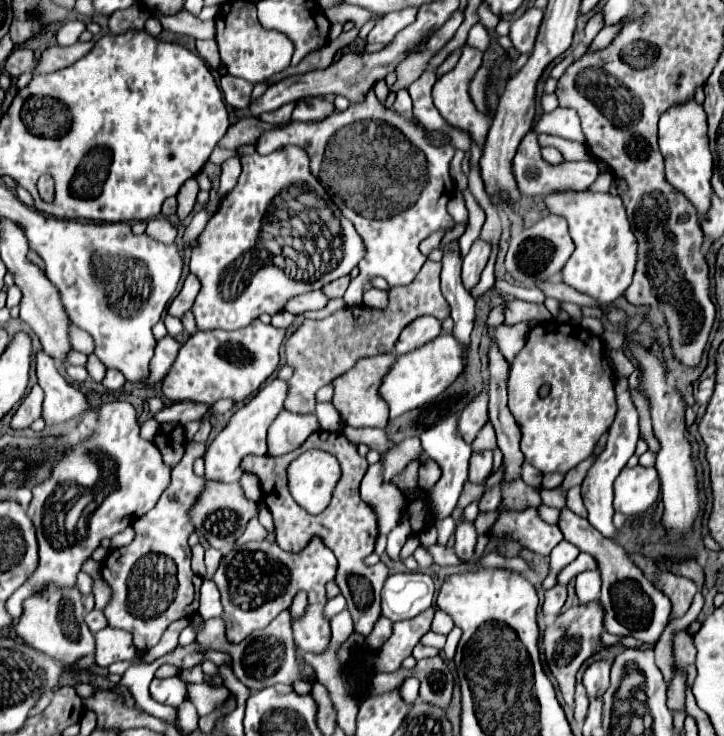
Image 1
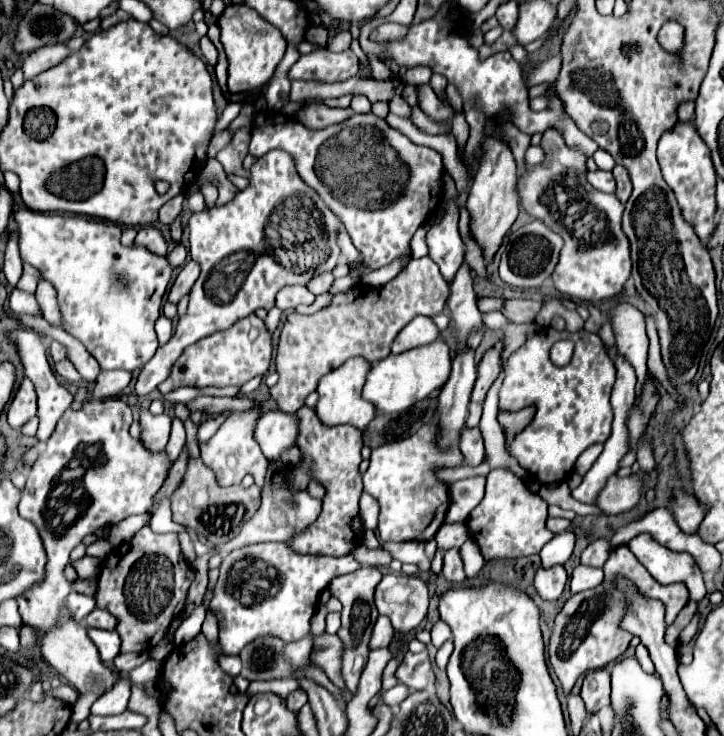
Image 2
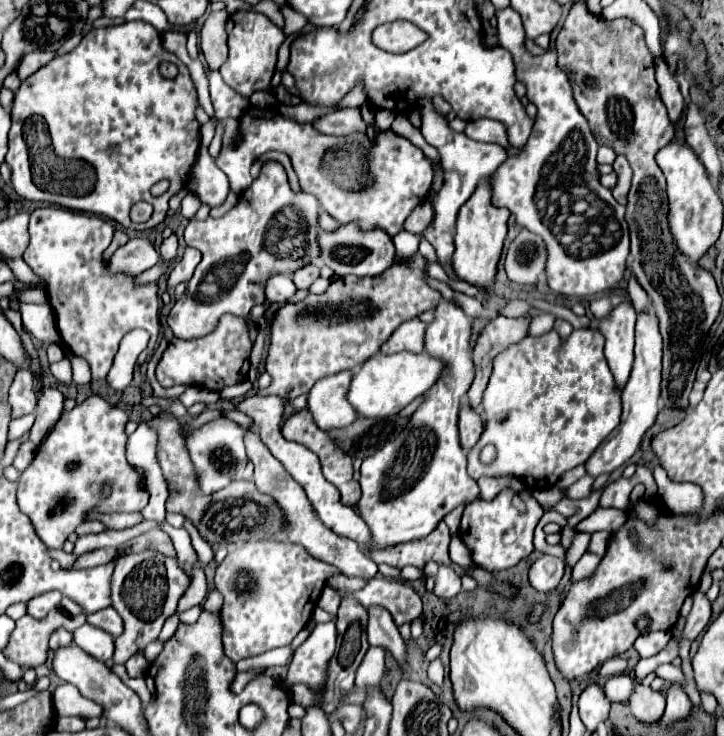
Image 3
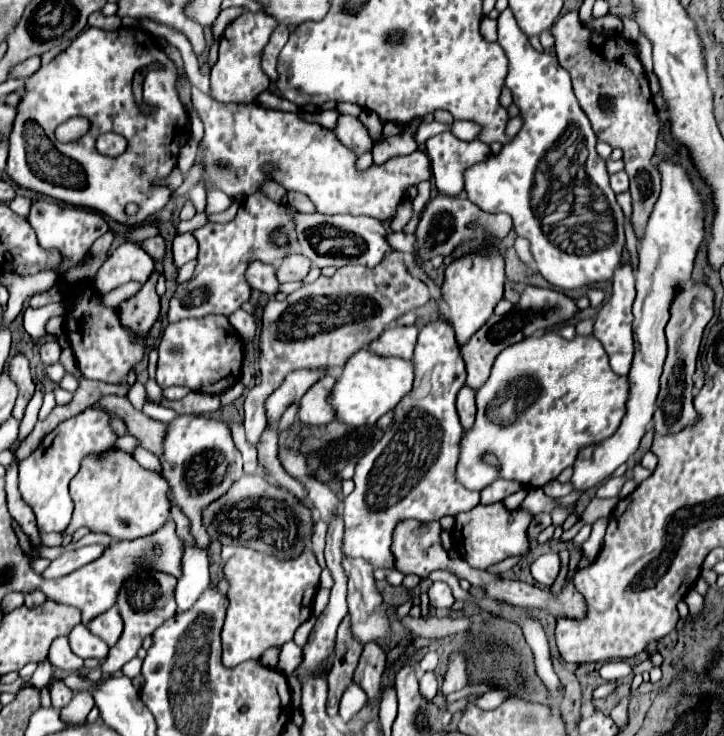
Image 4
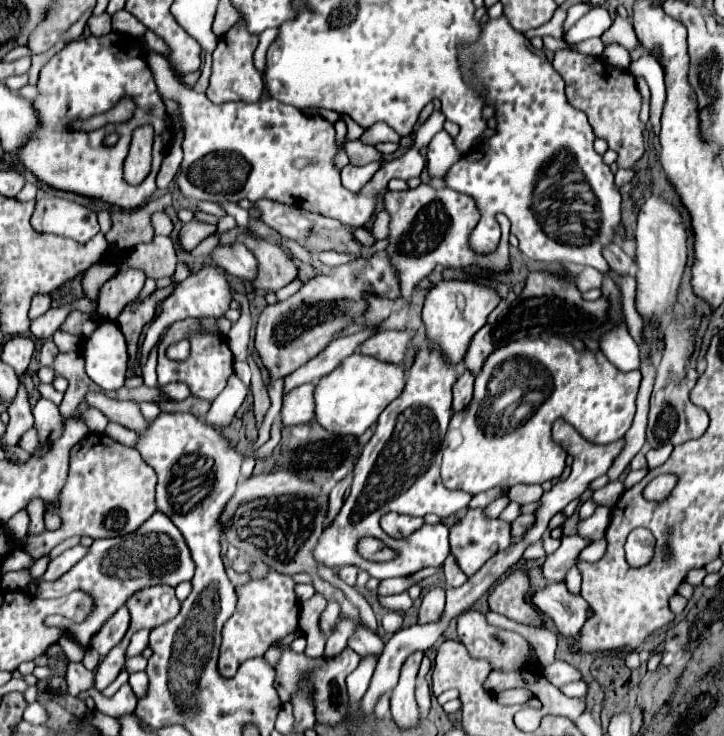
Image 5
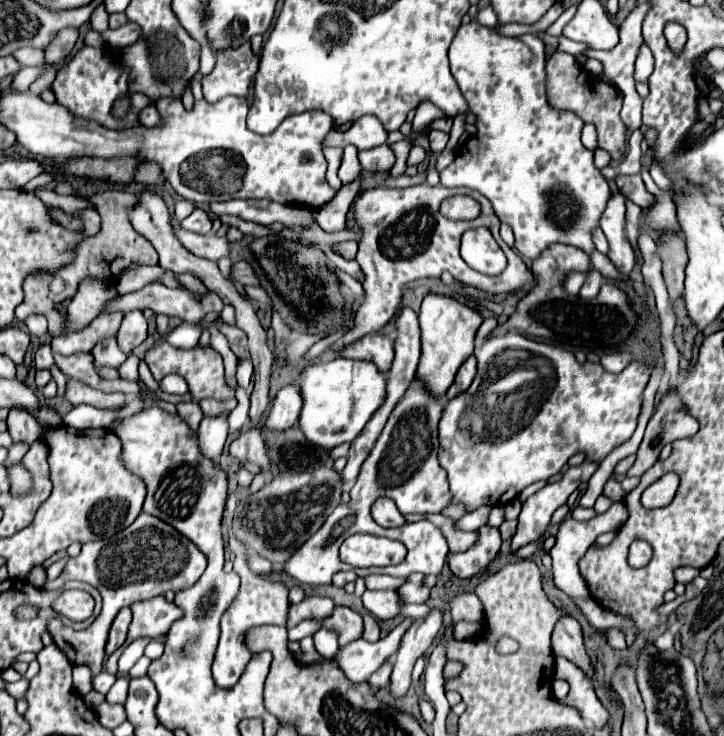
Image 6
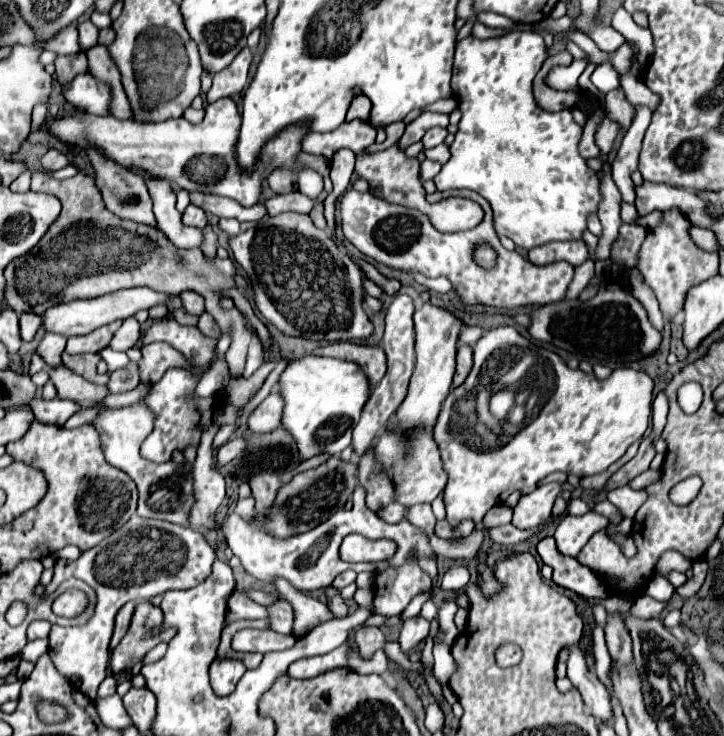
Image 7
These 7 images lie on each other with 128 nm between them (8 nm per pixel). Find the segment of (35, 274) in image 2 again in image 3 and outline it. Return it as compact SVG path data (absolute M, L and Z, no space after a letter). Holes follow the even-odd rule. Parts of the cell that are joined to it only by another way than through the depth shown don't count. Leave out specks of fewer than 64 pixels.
M24 288L24 290L18 290L18 292L16 292L16 298L18 298L20 302L36 302L36 304L42 304L42 302L46 302L46 292Z

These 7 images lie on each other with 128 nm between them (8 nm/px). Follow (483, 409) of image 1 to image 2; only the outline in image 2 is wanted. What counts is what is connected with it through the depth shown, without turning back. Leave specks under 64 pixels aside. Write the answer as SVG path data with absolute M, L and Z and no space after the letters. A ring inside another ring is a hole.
M498 342L492 350L488 350L484 354L482 362L478 364L478 380L476 380L474 390L472 390L466 428L476 428L478 422L480 422L480 414L482 414L482 404L486 400L486 392L488 392L488 388L492 386L492 382L500 374L500 350L502 350L502 342Z

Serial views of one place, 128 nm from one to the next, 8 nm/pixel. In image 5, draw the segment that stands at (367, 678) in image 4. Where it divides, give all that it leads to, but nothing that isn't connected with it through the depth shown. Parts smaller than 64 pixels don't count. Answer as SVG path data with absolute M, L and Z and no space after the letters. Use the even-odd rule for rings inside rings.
M360 626L360 632L352 638L350 648L352 648L356 654L360 654L362 658L366 658L366 656L380 658L382 652L384 652L384 642L380 640L378 634L374 634L372 630L368 630L366 626Z

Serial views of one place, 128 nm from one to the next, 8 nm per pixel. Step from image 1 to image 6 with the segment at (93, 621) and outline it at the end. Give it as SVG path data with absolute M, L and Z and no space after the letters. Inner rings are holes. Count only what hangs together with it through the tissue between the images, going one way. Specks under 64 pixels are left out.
M122 608L110 626L110 634L108 634L108 642L106 642L106 656L110 656L116 648L120 648L124 644L130 622L132 622L130 608Z

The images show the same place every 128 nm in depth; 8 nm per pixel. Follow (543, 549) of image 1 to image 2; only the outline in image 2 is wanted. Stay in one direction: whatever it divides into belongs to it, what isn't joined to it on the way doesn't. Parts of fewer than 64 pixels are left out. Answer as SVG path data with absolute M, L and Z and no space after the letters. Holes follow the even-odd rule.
M534 406L524 408L520 412L498 412L498 422L506 436L506 442L512 442L532 422L535 412ZM496 468L490 470L486 494L482 502L470 512L466 524L470 526L472 538L478 542L484 560L530 556L538 554L554 538L554 534L546 528L546 508L548 504L538 494L532 494L512 470Z

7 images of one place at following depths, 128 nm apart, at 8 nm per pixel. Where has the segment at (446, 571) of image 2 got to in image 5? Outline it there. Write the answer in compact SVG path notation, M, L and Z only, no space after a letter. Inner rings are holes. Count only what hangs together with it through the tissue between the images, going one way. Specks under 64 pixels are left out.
M430 588L430 590L426 592L426 596L422 598L418 622L438 620L438 618L440 618L440 612L444 610L444 602L446 602L444 588Z

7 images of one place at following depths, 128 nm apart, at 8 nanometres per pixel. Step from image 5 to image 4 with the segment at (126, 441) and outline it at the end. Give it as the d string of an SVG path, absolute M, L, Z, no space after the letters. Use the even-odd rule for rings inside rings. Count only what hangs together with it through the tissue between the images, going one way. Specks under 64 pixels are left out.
M136 448L136 452L134 452L134 458L144 466L144 468L148 468L148 470L152 470L152 472L158 472L158 474L162 474L162 466L160 466L160 460L152 454L152 452L148 452L148 450L144 450L144 448Z

